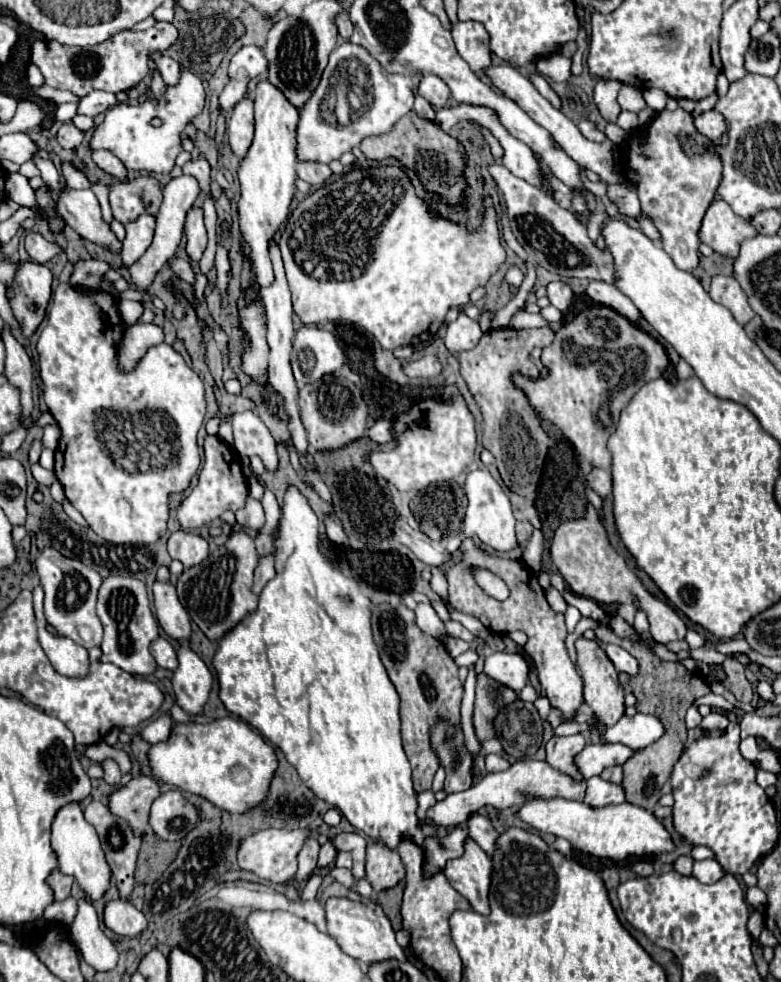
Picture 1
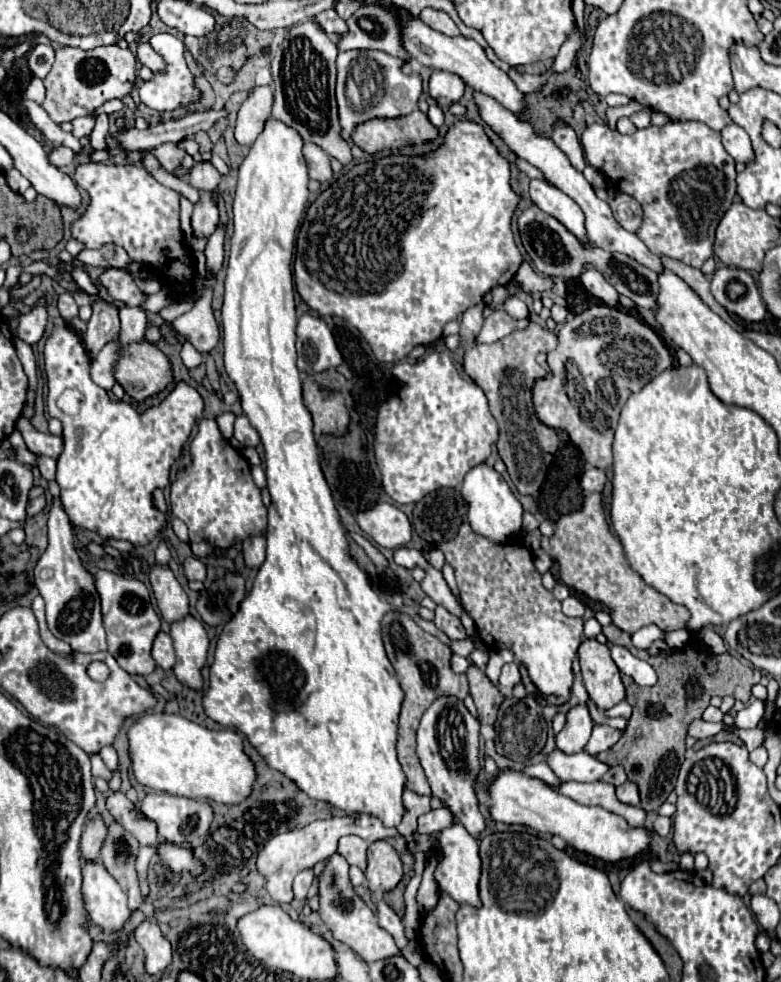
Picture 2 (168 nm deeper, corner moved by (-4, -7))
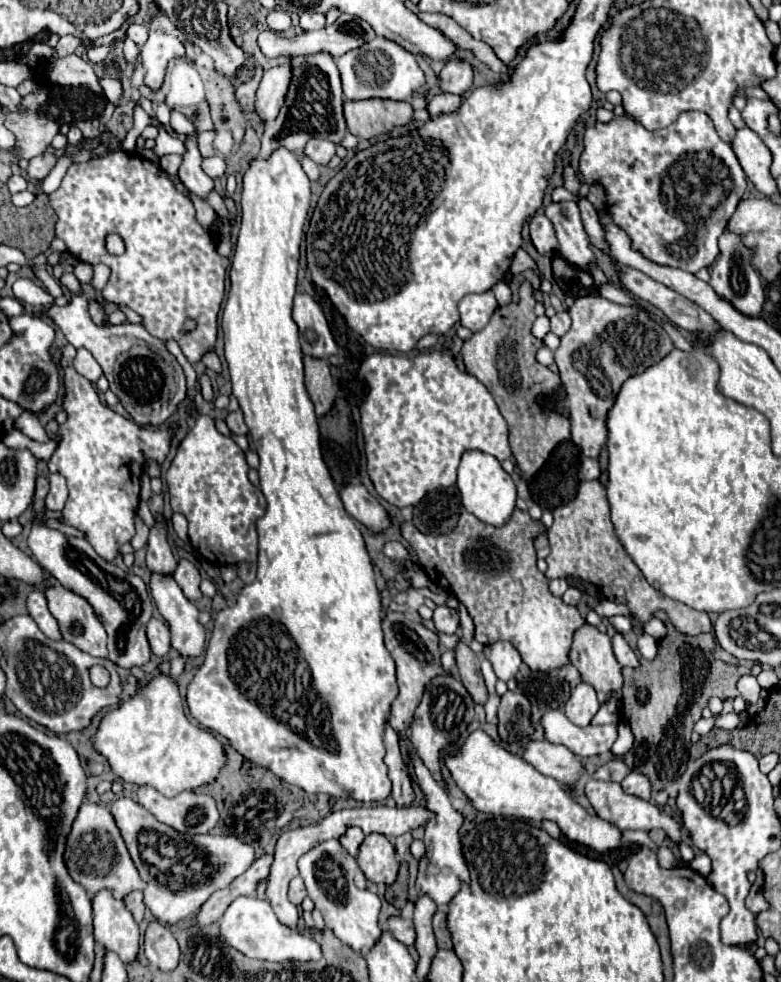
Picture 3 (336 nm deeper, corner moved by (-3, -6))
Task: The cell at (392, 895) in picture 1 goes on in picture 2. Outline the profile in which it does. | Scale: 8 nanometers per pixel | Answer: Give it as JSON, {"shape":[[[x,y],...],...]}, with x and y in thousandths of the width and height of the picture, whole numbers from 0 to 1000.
{"shape":[[[522,890],[517,892],[517,896],[504,904],[504,906],[499,906],[499,908],[494,908],[492,910],[492,919],[510,931],[510,933],[517,933],[517,904],[520,904],[520,900],[522,900]]]}

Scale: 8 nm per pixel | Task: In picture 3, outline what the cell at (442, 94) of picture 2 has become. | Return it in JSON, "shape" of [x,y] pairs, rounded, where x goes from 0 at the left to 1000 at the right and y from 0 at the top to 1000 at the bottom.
{"shape":[[[577,60],[562,74],[562,89],[567,95],[593,97],[606,85],[606,70],[593,60]]]}

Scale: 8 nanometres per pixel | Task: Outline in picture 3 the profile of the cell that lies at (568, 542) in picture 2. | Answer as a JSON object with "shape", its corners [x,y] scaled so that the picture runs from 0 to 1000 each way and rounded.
{"shape":[[[749,490],[744,492],[739,506],[726,514],[718,514],[708,520],[711,533],[703,539],[703,555],[706,563],[700,565],[700,581],[703,590],[739,588],[744,592],[764,596],[772,606],[787,614],[805,618],[808,634],[813,643],[821,643],[823,636],[836,628],[839,622],[849,620],[862,636],[882,647],[895,647],[910,643],[910,634],[905,624],[880,618],[877,614],[862,612],[839,598],[834,598],[808,567],[800,563],[798,555],[793,553],[785,533],[780,529],[780,512],[775,506],[775,498],[767,490]]]}

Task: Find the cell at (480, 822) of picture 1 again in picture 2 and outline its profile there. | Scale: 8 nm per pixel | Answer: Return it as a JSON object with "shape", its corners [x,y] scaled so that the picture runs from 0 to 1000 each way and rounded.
{"shape":[[[561,709],[551,721],[543,725],[535,739],[533,766],[538,778],[548,790],[553,811],[571,817],[581,833],[597,841],[597,845],[612,853],[622,843],[620,833],[612,825],[612,815],[607,807],[607,794],[615,786],[612,778],[612,733],[599,725],[592,713],[584,709]]]}

